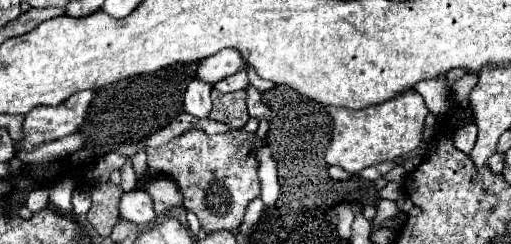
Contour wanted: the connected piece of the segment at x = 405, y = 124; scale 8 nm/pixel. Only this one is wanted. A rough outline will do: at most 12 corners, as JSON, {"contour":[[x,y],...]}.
{"contour":[[415,89],[359,111],[325,109],[329,165],[359,173],[423,147]]}

